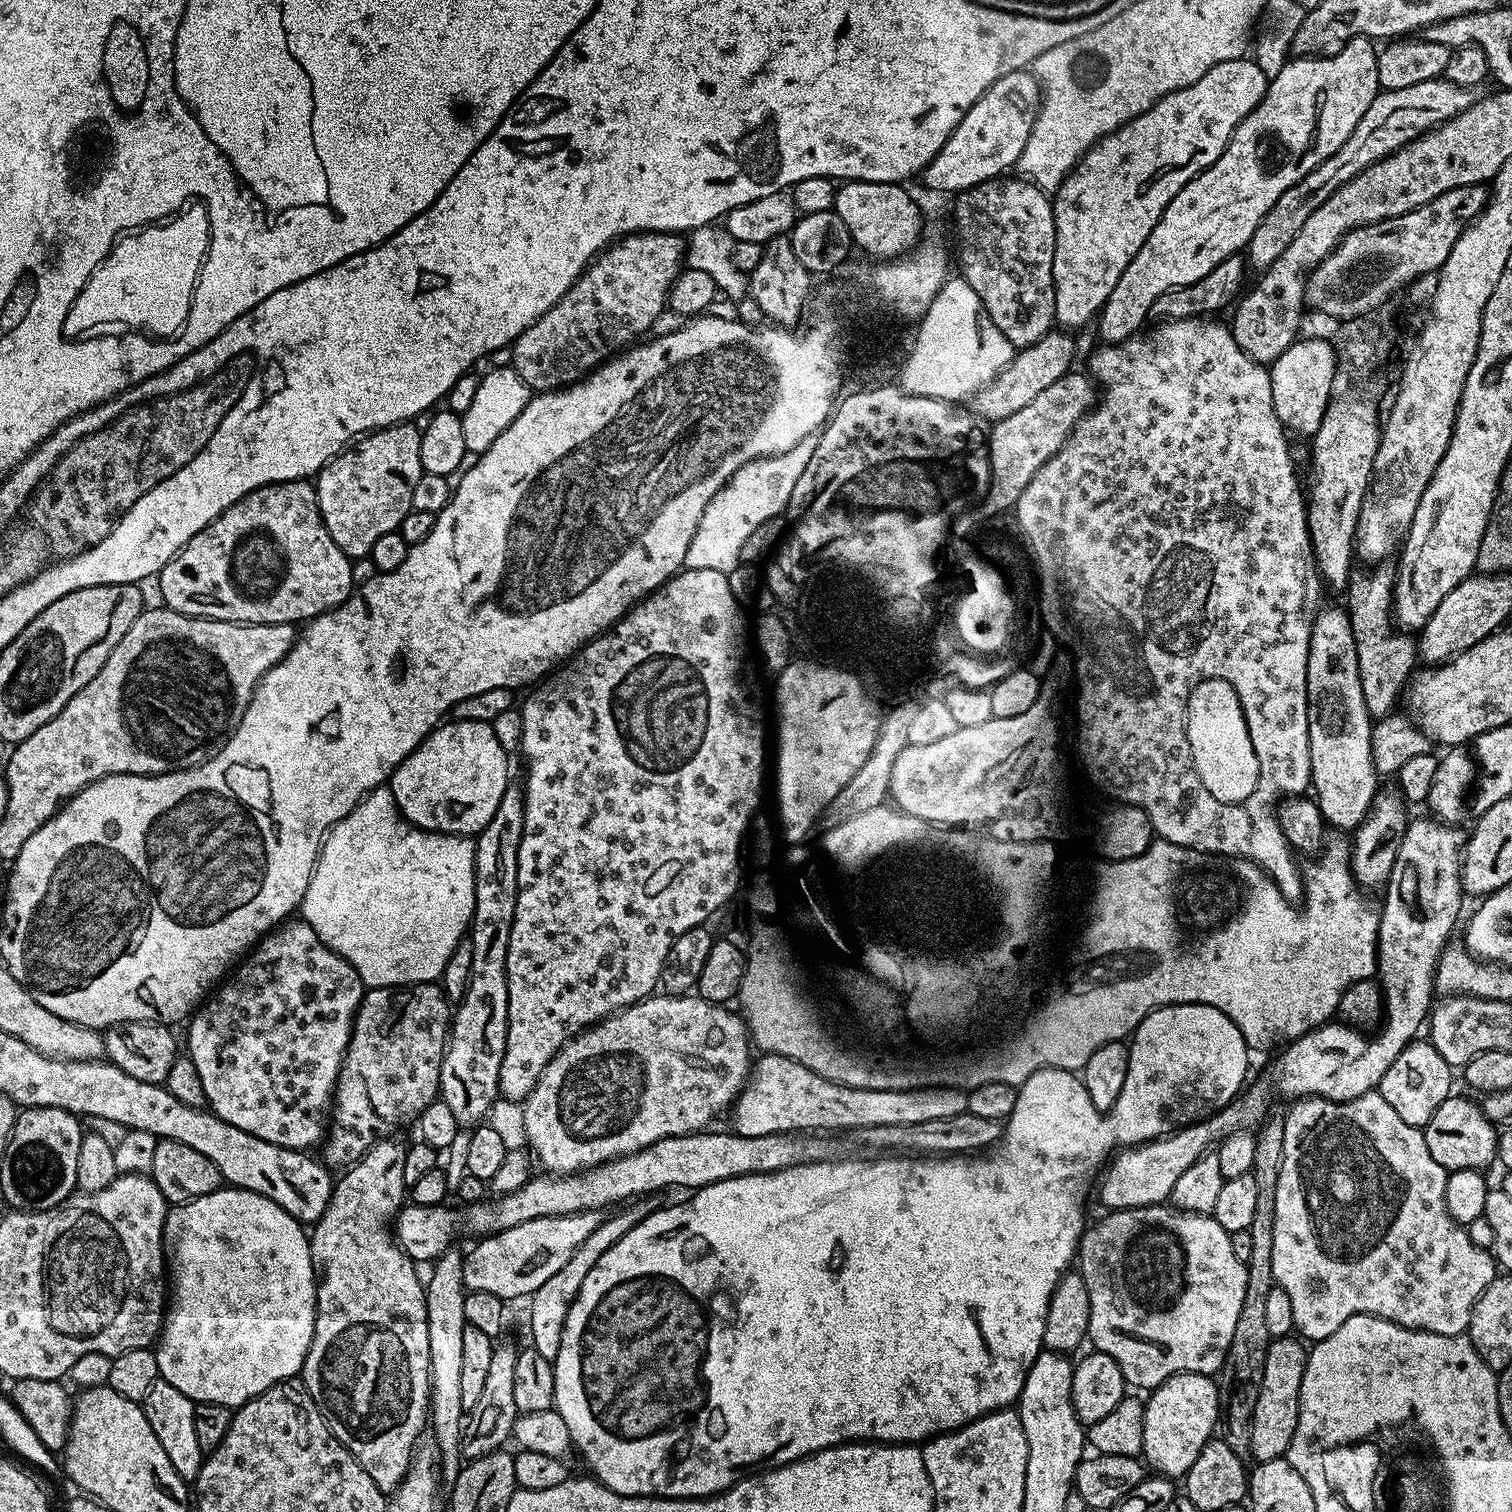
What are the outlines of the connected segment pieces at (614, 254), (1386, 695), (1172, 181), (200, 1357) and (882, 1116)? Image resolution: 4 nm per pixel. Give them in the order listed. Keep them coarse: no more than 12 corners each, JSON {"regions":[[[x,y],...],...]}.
{"regions":[[[685,241],[609,244],[511,345],[536,394],[649,331]],[[1384,562],[1348,581],[1346,611],[1373,721],[1393,715],[1418,668],[1394,623]],[[1255,59],[1103,136],[1058,195],[1055,323],[1103,308],[1262,102]],[[221,1186],[169,1207],[160,1379],[233,1410],[301,1375],[305,1225]],[[785,1056],[751,1065],[738,1136],[843,1134],[968,1111],[968,1092],[851,1088]]]}

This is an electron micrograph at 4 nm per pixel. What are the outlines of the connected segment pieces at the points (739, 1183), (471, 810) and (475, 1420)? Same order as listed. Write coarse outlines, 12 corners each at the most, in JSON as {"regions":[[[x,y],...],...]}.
{"regions":[[[1222,1010],[1106,1113],[649,1211],[554,1407],[690,1500],[1013,1407],[1117,1149],[1237,1099]],[[449,719],[392,771],[413,828],[472,838],[510,782],[489,721]],[[518,1348],[492,1349],[485,1388],[469,1409],[461,1457],[499,1451],[519,1415]]]}

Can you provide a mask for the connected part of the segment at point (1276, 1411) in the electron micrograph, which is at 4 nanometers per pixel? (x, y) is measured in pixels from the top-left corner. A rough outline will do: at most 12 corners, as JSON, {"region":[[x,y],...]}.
{"region":[[1273,1339],[1253,1414],[1251,1459],[1281,1459],[1298,1426],[1309,1349]]}

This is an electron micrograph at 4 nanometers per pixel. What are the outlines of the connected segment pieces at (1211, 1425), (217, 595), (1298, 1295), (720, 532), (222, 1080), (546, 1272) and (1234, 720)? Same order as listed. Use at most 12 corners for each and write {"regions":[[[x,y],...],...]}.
{"regions":[[[1212,1376],[1151,1389],[1142,1460],[1182,1478],[1222,1420]],[[308,480],[255,488],[158,577],[167,607],[296,624],[352,560]],[[1373,1090],[1284,1116],[1274,1278],[1305,1341],[1463,1336],[1498,1275]],[[815,439],[741,465],[710,498],[684,568],[733,572],[792,502]],[[304,919],[187,1021],[218,1118],[325,1139],[365,991]],[[600,1212],[483,1237],[468,1292],[531,1297],[598,1230]],[[1206,679],[1189,700],[1195,768],[1243,805],[1260,759],[1236,688]]]}

